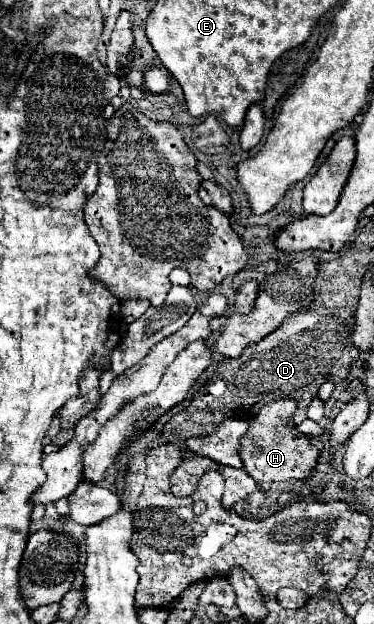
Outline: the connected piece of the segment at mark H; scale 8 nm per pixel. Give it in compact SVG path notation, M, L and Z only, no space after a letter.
M279 399L273 401L249 419L249 431L241 437L241 459L243 469L257 481L289 481L289 479L305 479L313 469L319 449L311 445L311 441L297 431L293 423L293 413L297 411L295 399Z

